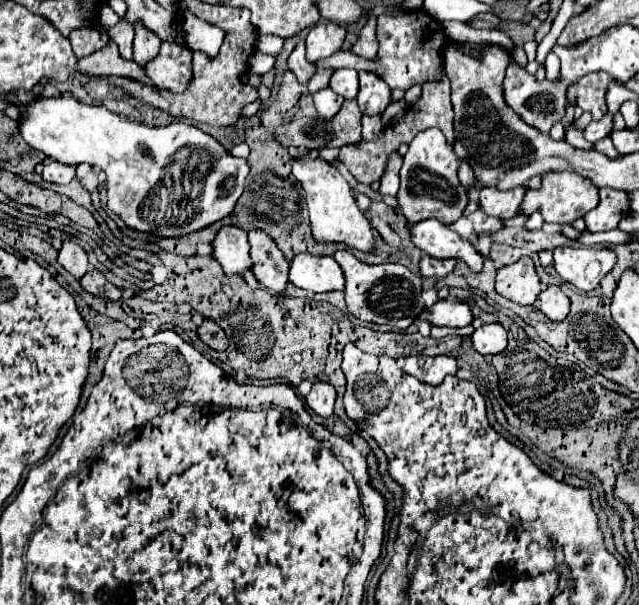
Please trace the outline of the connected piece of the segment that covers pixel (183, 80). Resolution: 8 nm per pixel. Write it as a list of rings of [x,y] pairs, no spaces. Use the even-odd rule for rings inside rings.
[[[162,43],[160,53],[144,65],[144,73],[162,89],[184,91],[190,79],[190,51],[178,43]]]

